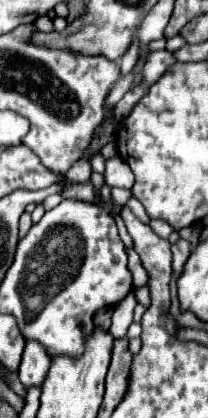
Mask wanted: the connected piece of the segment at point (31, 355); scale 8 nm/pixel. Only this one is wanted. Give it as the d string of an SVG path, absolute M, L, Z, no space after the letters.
M26 342L22 362L18 368L18 378L26 390L40 386L46 380L46 370L50 370L50 356L38 342Z

